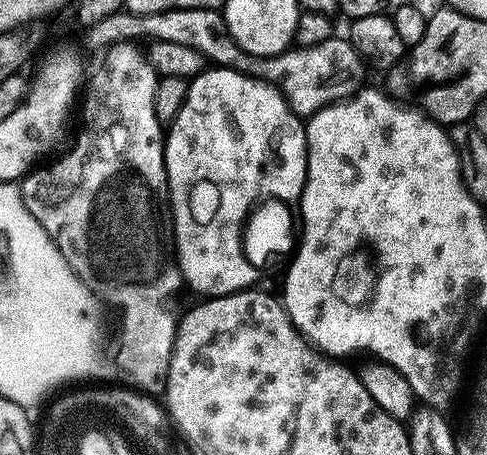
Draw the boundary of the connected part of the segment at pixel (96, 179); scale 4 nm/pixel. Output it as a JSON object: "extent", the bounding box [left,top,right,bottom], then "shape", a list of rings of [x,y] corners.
{"extent":[20,41,184,387],"shape":[[[120,41],[116,45],[111,45],[109,48],[105,50],[104,56],[106,56],[106,65],[102,65],[99,67],[98,70],[94,73],[94,78],[89,81],[88,84],[85,86],[86,89],[86,98],[81,98],[80,101],[80,109],[82,105],[82,130],[78,133],[78,142],[75,143],[74,146],[71,147],[70,150],[67,151],[66,154],[63,155],[59,161],[54,161],[51,165],[43,164],[41,167],[35,168],[33,171],[26,174],[25,177],[21,178],[20,181],[20,188],[22,191],[22,198],[24,199],[24,203],[28,207],[28,211],[37,219],[40,223],[40,227],[44,227],[44,231],[48,231],[48,235],[50,238],[56,243],[56,247],[60,252],[64,255],[64,259],[67,263],[70,264],[72,267],[72,271],[75,273],[77,277],[83,281],[85,285],[92,292],[94,292],[95,297],[101,299],[107,306],[115,305],[116,308],[122,309],[122,334],[120,334],[122,342],[126,345],[126,355],[139,353],[140,356],[143,357],[142,365],[140,364],[141,372],[144,374],[146,379],[147,386],[153,387],[154,384],[161,382],[167,371],[170,370],[170,352],[174,350],[174,334],[176,332],[176,317],[173,317],[172,314],[166,313],[166,309],[162,306],[162,301],[166,301],[169,299],[170,296],[173,295],[174,292],[177,291],[179,288],[180,290],[183,288],[184,282],[182,279],[182,272],[178,269],[178,262],[176,260],[176,254],[174,252],[174,246],[172,244],[172,238],[174,235],[174,227],[172,224],[172,217],[171,214],[168,212],[168,190],[166,187],[166,154],[164,152],[164,129],[163,126],[158,124],[157,119],[154,117],[154,100],[156,99],[156,87],[158,86],[158,78],[160,76],[157,69],[154,68],[153,65],[150,64],[150,58],[147,56],[145,52],[142,53],[140,50],[137,49],[137,44],[131,43],[130,41]]]}

